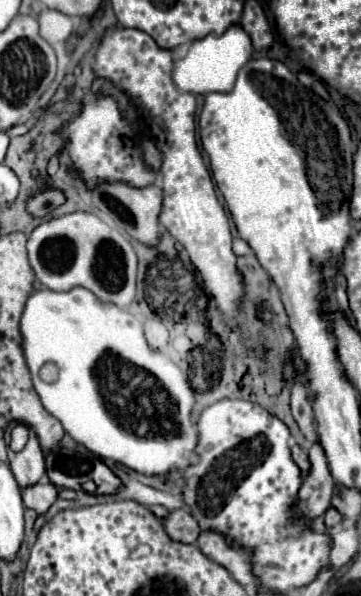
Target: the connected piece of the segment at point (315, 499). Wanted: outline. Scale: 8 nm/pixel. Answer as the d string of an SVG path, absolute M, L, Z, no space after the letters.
M314 443L308 453L310 471L304 477L304 485L300 487L300 503L296 505L296 513L300 513L306 519L314 519L318 515L324 515L324 511L330 507L334 479L328 471L328 463L320 443Z

